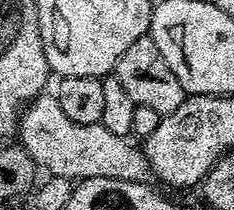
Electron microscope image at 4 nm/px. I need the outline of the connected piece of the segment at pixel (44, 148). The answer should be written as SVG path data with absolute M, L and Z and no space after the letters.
M41 94L29 104L24 105L18 121L19 136L19 147L26 150L26 154L35 162L37 169L44 171L45 168L45 173L48 176L61 176L73 182L90 178L114 178L122 182L144 182L150 176L148 159L137 145L135 148L131 144L131 142L133 143L131 139L110 134L110 130L106 130L106 126L102 123L82 126L70 122L70 118L66 118L62 114L62 108L56 101L55 95L52 94Z

